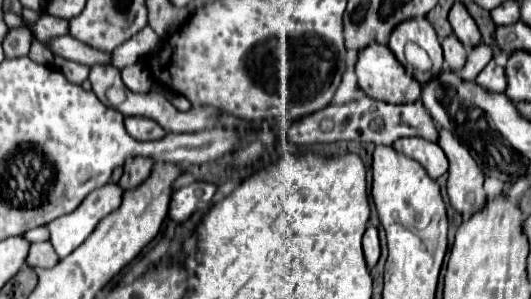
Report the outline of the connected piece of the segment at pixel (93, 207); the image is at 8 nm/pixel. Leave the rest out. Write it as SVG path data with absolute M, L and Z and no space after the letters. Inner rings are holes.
M105 184L103 188L91 192L75 212L47 224L51 232L51 244L59 258L69 256L77 246L81 246L95 230L95 226L107 214L119 208L121 196L123 190L119 190L119 184Z

